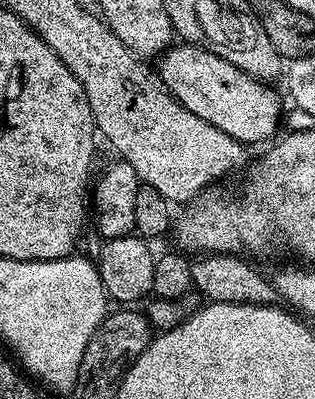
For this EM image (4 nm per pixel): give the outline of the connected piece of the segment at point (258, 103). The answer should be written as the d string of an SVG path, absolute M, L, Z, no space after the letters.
M192 43L173 44L159 58L158 64L160 84L176 98L178 104L186 107L186 111L198 115L198 119L206 119L206 123L218 127L218 131L226 131L226 135L248 147L255 141L271 142L277 136L280 97L272 90L271 84L257 81L217 53Z

